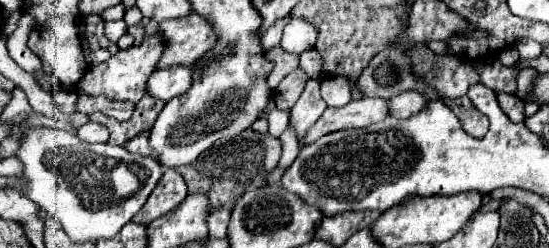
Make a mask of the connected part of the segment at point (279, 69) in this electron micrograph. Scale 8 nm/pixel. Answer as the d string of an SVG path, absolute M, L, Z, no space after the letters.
M275 47L273 51L265 53L265 59L273 61L273 71L267 77L267 83L271 87L271 91L275 91L279 85L279 81L282 81L291 71L295 71L297 65L299 65L299 57L293 55L293 53L283 51L281 47Z

